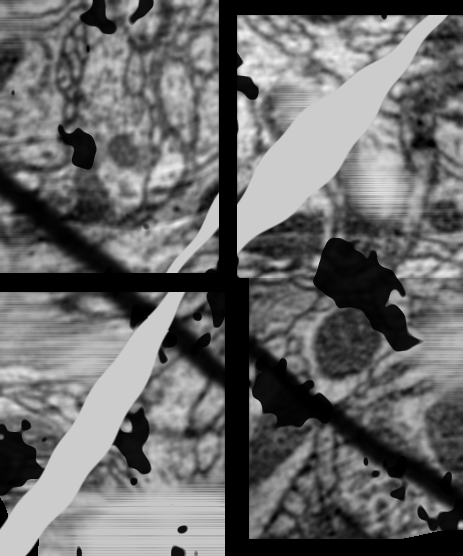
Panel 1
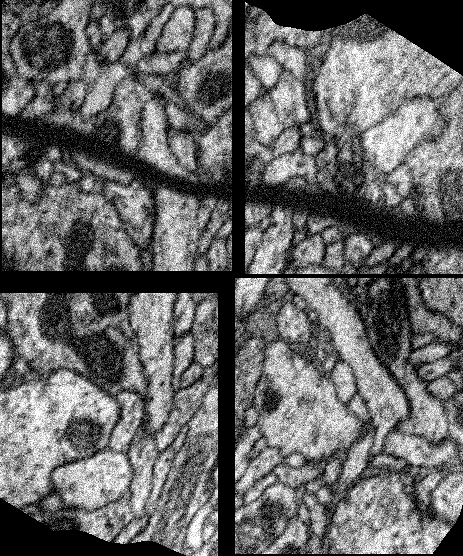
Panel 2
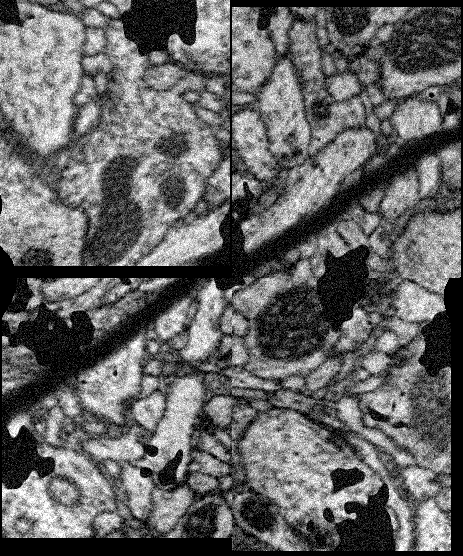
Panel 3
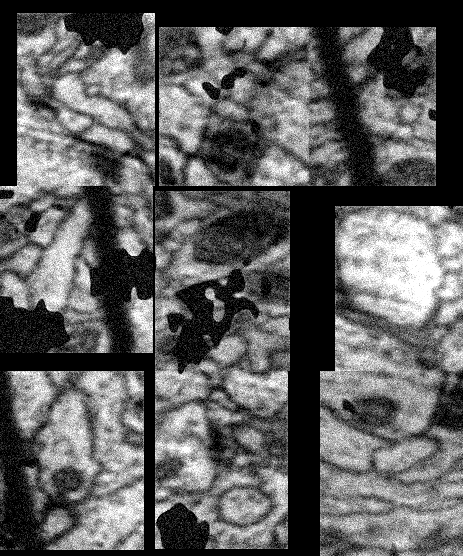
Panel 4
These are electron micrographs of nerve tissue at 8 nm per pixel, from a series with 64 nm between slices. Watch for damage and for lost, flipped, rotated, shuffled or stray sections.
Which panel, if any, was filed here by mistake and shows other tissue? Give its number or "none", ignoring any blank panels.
none

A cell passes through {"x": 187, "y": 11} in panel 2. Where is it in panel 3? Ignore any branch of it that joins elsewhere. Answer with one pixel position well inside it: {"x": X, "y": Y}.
{"x": 410, "y": 121}

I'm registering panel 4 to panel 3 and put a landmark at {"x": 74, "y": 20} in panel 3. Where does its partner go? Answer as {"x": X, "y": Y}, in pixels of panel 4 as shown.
{"x": 427, "y": 223}

